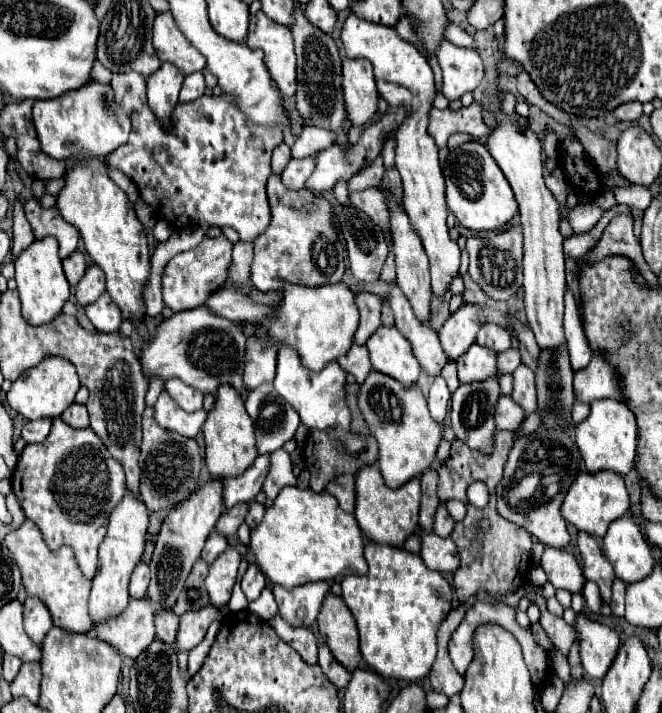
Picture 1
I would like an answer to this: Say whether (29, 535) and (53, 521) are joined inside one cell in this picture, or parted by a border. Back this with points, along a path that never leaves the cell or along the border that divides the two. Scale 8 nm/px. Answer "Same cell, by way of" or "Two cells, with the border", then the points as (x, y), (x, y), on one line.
Two cells, with the border (26, 519), (29, 519), (38, 527), (51, 550), (58, 550), (63, 546), (71, 547), (71, 550), (74, 550), (75, 558), (82, 573), (92, 580)

